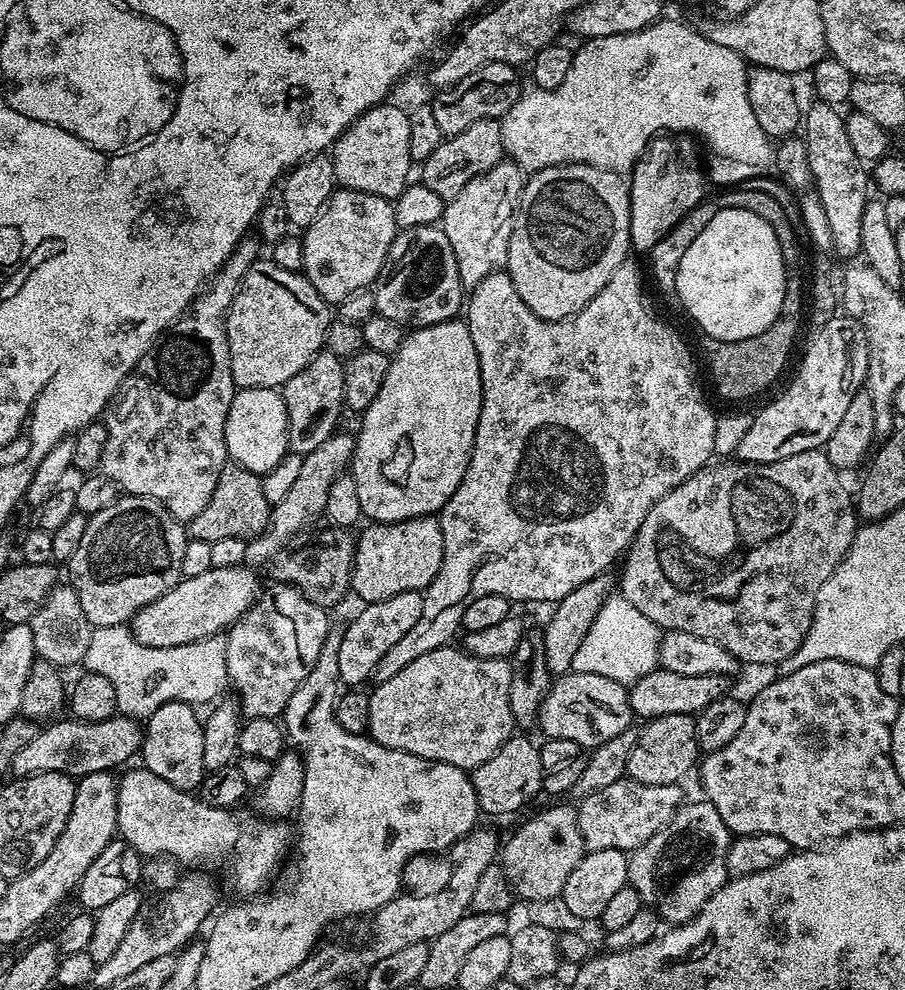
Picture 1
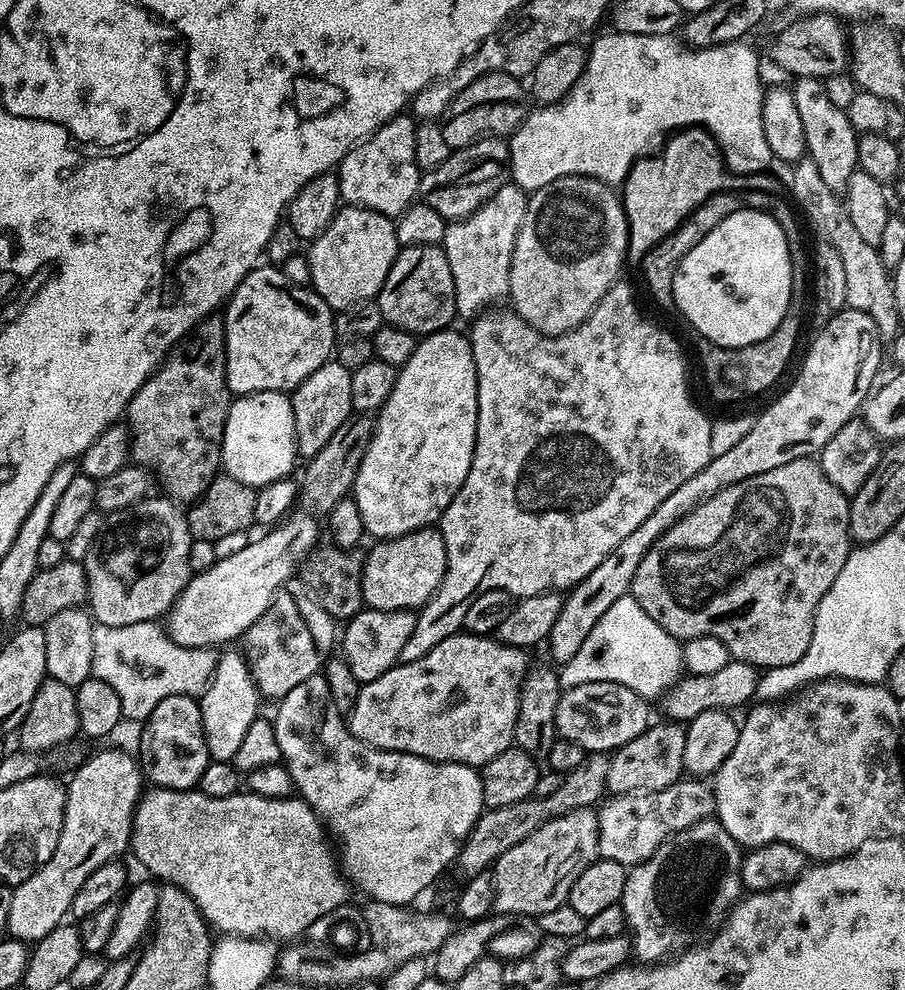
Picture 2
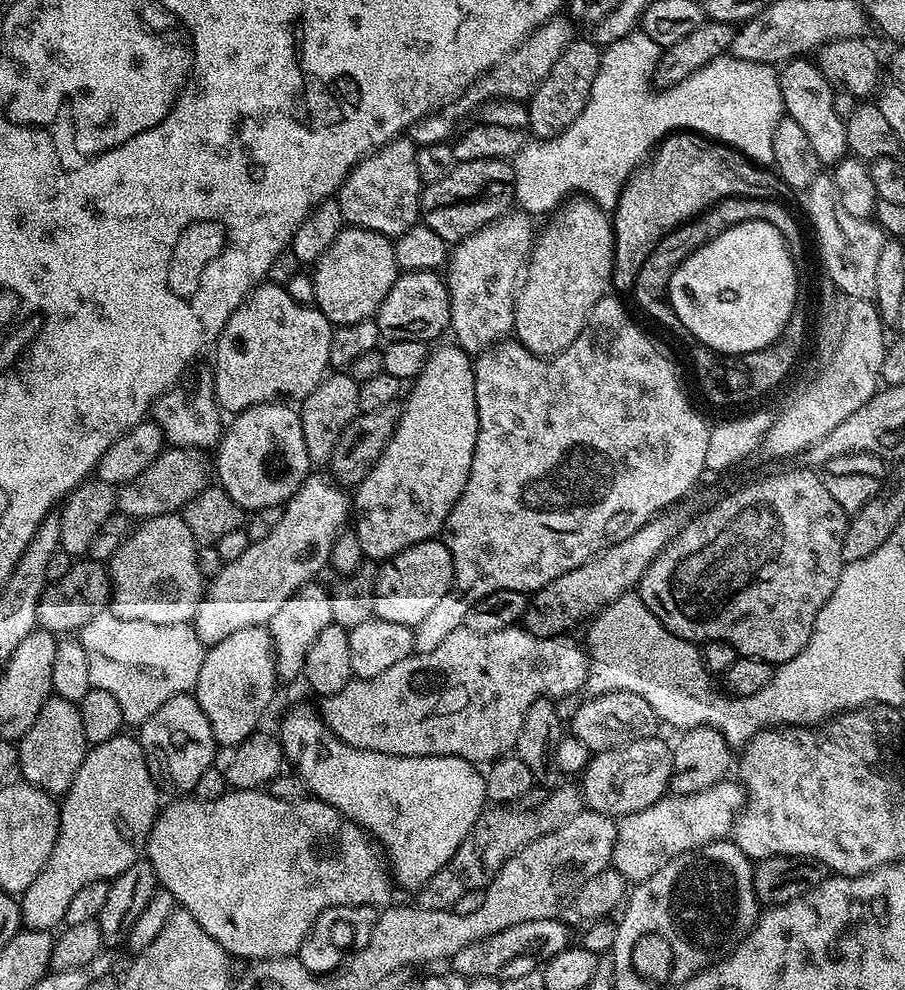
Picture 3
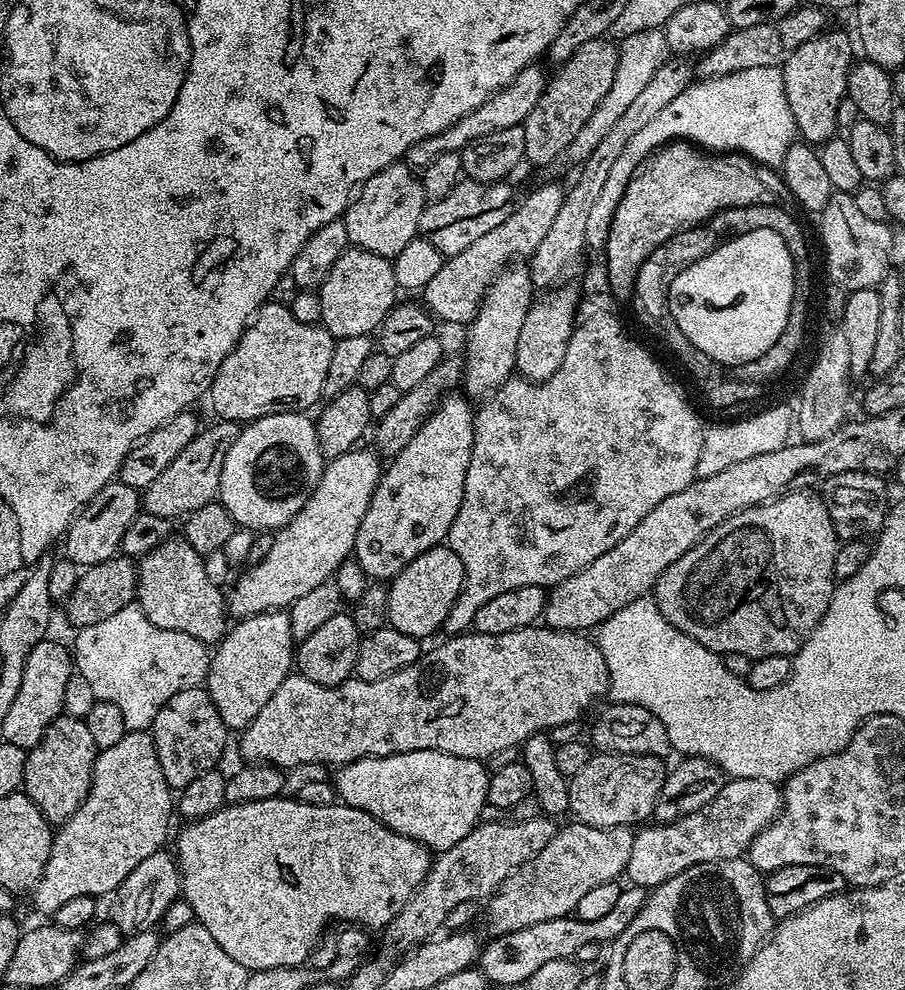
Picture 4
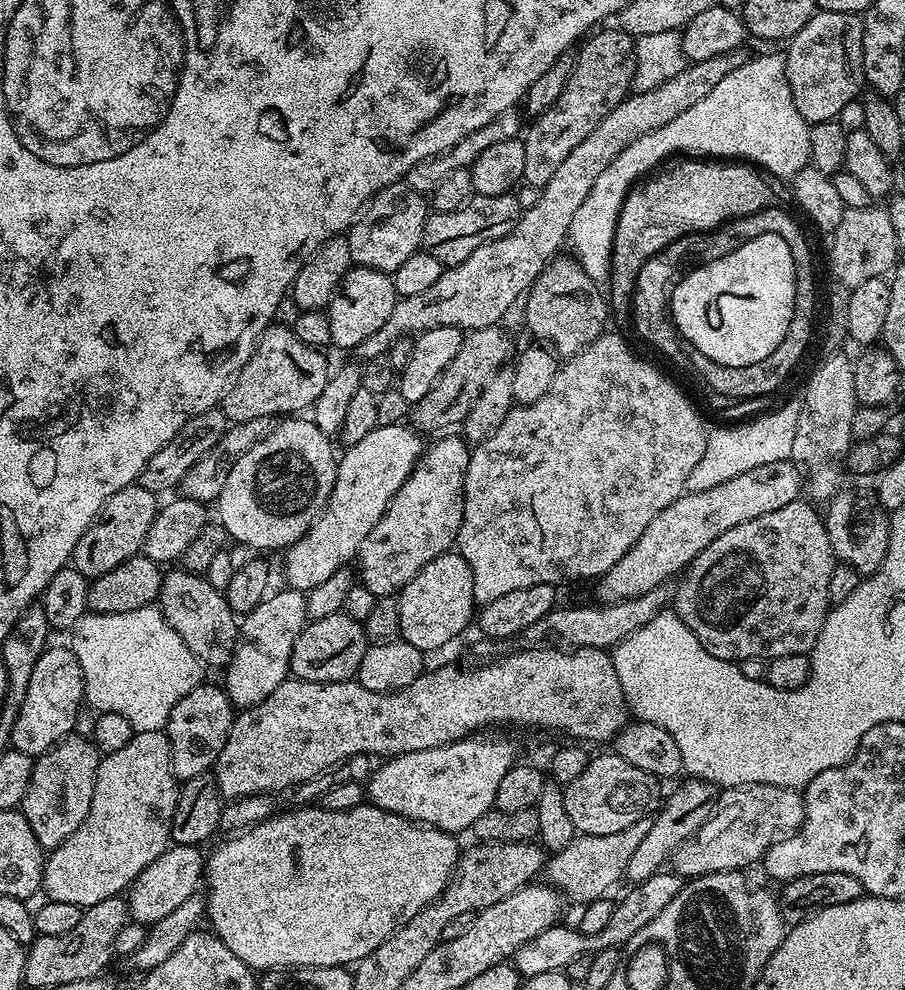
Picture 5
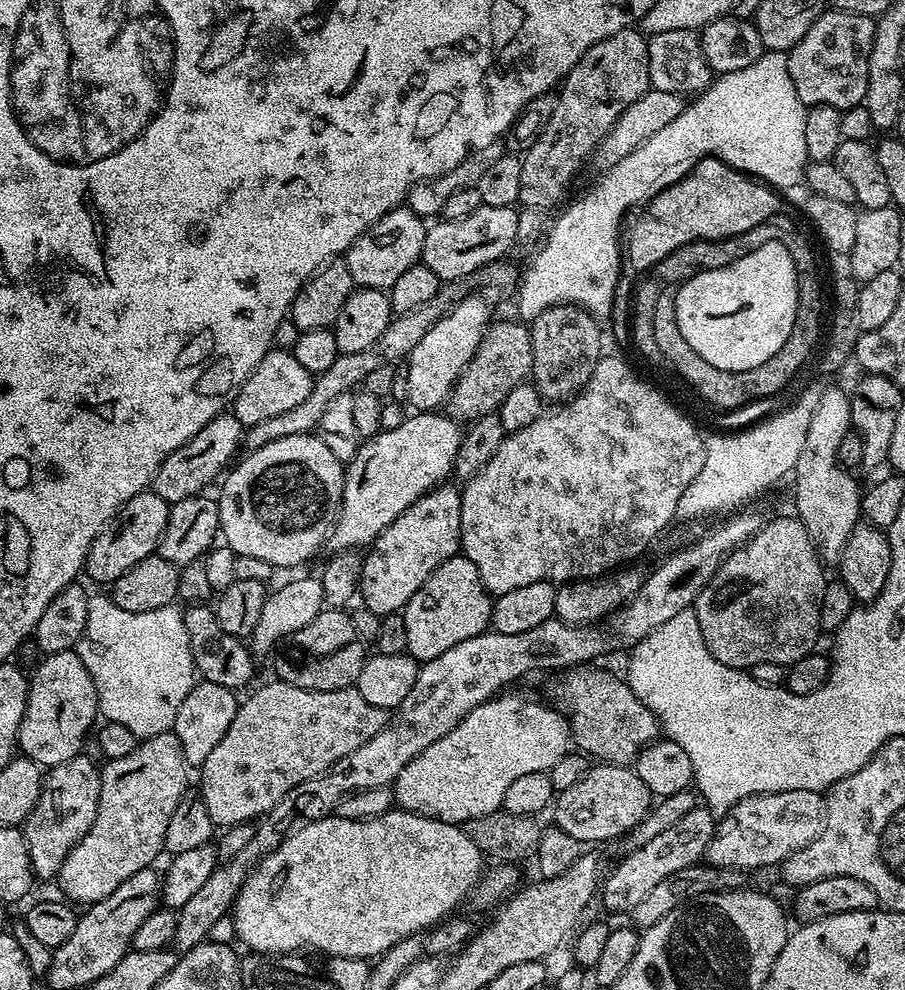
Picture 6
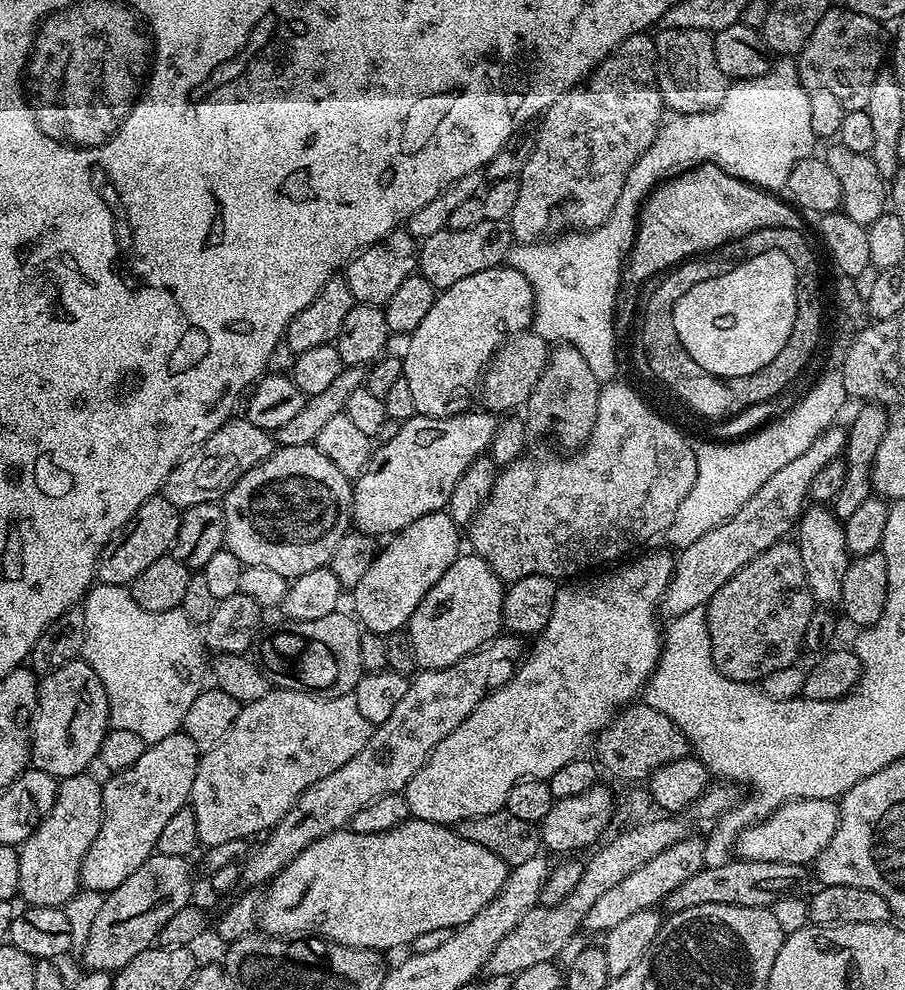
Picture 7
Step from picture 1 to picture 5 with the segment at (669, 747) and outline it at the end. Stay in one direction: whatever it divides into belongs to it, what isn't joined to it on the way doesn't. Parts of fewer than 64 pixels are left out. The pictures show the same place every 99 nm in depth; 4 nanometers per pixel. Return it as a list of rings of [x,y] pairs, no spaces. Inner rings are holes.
[[[593,755],[588,761],[586,770],[574,782],[563,785],[566,798],[566,814],[570,814],[570,822],[574,822],[577,833],[585,836],[597,836],[598,834],[618,834],[618,830],[626,830],[626,826],[634,826],[634,822],[647,820],[657,811],[662,796],[659,796],[661,785],[655,776],[646,774],[646,770],[638,770],[638,766],[630,766],[620,756]]]

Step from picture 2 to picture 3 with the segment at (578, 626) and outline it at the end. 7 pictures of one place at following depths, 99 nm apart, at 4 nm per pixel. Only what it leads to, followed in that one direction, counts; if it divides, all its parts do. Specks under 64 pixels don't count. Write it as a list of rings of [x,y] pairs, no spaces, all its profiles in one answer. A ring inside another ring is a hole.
[[[852,300],[848,305],[848,325],[842,334],[838,348],[827,361],[816,381],[785,410],[773,419],[770,430],[764,435],[762,452],[772,460],[784,460],[787,456],[799,457],[814,442],[822,442],[838,422],[846,422],[858,406],[878,391],[880,371],[886,347],[886,325],[872,300]]]

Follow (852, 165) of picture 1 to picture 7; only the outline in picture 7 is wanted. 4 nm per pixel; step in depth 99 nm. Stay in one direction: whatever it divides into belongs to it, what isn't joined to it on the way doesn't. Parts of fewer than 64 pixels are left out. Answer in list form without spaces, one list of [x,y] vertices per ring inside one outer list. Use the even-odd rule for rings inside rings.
[[[847,6],[829,7],[828,13],[814,26],[814,34],[795,57],[798,78],[809,93],[826,90],[842,102],[845,112],[867,109],[874,78],[882,70],[880,55],[885,55],[886,44],[880,41],[881,25],[866,14],[853,12]]]

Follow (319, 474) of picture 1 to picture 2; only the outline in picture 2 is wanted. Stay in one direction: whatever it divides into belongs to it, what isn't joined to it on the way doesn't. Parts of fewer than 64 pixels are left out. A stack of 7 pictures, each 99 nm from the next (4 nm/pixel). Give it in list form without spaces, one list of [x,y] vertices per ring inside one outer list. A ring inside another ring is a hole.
[[[353,414],[334,430],[334,435],[330,437],[330,442],[318,450],[307,461],[304,468],[304,477],[299,477],[300,494],[298,504],[301,509],[312,514],[327,514],[338,502],[342,502],[351,493],[358,466],[362,466],[362,458],[366,454],[366,446],[370,446],[374,420],[368,414]]]

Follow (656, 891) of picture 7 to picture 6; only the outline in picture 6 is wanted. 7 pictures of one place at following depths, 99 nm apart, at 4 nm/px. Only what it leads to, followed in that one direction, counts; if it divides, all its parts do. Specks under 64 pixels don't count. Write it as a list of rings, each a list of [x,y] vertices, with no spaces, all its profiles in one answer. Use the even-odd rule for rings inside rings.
[[[698,806],[682,818],[682,822],[670,826],[662,834],[650,838],[650,842],[633,847],[633,852],[602,880],[602,900],[612,912],[631,913],[633,908],[658,886],[658,882],[670,878],[670,874],[678,874],[678,870],[686,870],[701,863],[705,859],[712,835],[716,832],[718,820],[706,806]]]

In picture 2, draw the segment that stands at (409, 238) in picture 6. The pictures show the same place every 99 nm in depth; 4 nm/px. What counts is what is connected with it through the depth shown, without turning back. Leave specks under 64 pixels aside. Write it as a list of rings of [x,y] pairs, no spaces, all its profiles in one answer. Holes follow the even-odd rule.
[[[411,115],[395,116],[366,140],[349,150],[338,165],[340,198],[353,208],[374,210],[383,216],[399,218],[417,199],[422,170],[414,158],[417,121]]]

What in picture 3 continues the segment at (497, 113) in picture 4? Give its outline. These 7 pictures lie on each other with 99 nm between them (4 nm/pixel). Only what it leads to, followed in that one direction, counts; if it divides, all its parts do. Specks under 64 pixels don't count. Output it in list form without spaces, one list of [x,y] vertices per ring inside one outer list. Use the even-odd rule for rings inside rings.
[[[557,14],[553,16],[541,28],[537,28],[528,39],[523,40],[510,55],[505,56],[500,63],[495,64],[489,72],[482,73],[452,103],[444,105],[443,108],[437,108],[432,115],[423,116],[418,122],[409,126],[406,129],[407,139],[417,146],[443,144],[451,141],[454,133],[461,127],[460,116],[466,115],[465,117],[467,117],[473,110],[479,109],[481,104],[487,104],[493,100],[526,102],[532,97],[534,90],[538,90],[538,86],[542,86],[546,74],[550,74],[550,70],[554,66],[554,62],[558,62],[562,50],[577,39],[578,32],[575,32],[575,30],[577,31],[573,21],[567,15]]]

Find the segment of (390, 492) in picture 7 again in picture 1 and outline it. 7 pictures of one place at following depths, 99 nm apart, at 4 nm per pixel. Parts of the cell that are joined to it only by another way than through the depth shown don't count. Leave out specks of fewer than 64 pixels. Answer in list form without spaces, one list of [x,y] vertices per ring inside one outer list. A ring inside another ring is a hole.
[[[251,567],[211,568],[198,578],[185,576],[162,598],[142,606],[130,621],[132,637],[142,646],[169,648],[186,646],[202,638],[221,635],[236,623],[243,612],[247,612],[258,595],[256,576]]]

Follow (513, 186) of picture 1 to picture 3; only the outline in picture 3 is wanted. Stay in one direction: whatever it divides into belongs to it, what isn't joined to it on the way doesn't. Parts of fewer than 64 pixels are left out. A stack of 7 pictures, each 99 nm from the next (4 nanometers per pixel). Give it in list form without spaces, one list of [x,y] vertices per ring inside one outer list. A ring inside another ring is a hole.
[[[509,210],[451,249],[446,261],[450,336],[463,352],[483,354],[513,331],[518,281],[534,243],[532,220],[523,210]]]

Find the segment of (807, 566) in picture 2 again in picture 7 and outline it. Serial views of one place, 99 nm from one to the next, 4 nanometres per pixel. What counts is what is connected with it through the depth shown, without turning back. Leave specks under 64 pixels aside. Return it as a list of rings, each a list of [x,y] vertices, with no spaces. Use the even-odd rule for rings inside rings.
[[[781,542],[770,546],[758,558],[751,560],[714,598],[706,605],[708,617],[708,633],[712,647],[712,665],[726,678],[737,680],[743,684],[751,684],[764,679],[766,674],[774,674],[774,670],[791,668],[802,656],[806,626],[810,623],[810,614],[814,611],[814,601],[808,583],[806,572],[802,570],[802,554],[795,543]]]

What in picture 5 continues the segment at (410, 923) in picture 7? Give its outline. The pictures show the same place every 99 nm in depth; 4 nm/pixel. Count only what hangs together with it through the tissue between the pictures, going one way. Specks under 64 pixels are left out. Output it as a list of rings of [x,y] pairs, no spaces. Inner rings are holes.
[[[365,802],[354,806],[350,810],[326,810],[319,806],[300,806],[297,812],[284,812],[271,816],[262,821],[258,826],[248,828],[242,833],[233,835],[225,844],[220,844],[206,856],[206,920],[211,931],[242,962],[246,962],[253,970],[279,970],[282,968],[313,968],[314,966],[334,966],[342,968],[355,966],[359,960],[366,958],[390,934],[394,934],[396,928],[401,928],[414,914],[422,911],[427,904],[433,904],[443,894],[448,879],[452,877],[452,871],[460,860],[462,844],[451,832],[444,832],[440,828],[429,828],[415,820],[408,820],[405,816],[399,816],[393,812],[387,812],[376,807],[371,802]]]

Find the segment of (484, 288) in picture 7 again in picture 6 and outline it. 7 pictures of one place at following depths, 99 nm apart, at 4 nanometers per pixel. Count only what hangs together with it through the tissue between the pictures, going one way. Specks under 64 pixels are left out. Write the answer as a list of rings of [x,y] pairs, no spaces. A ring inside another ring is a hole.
[[[476,296],[465,304],[457,303],[445,316],[438,318],[438,322],[434,322],[426,334],[422,334],[422,342],[418,342],[418,346],[414,346],[414,350],[406,357],[409,364],[407,403],[413,404],[413,409],[436,410],[447,401],[452,387],[460,381],[460,376],[466,370],[470,358],[474,358],[493,320],[491,306],[482,297]]]

